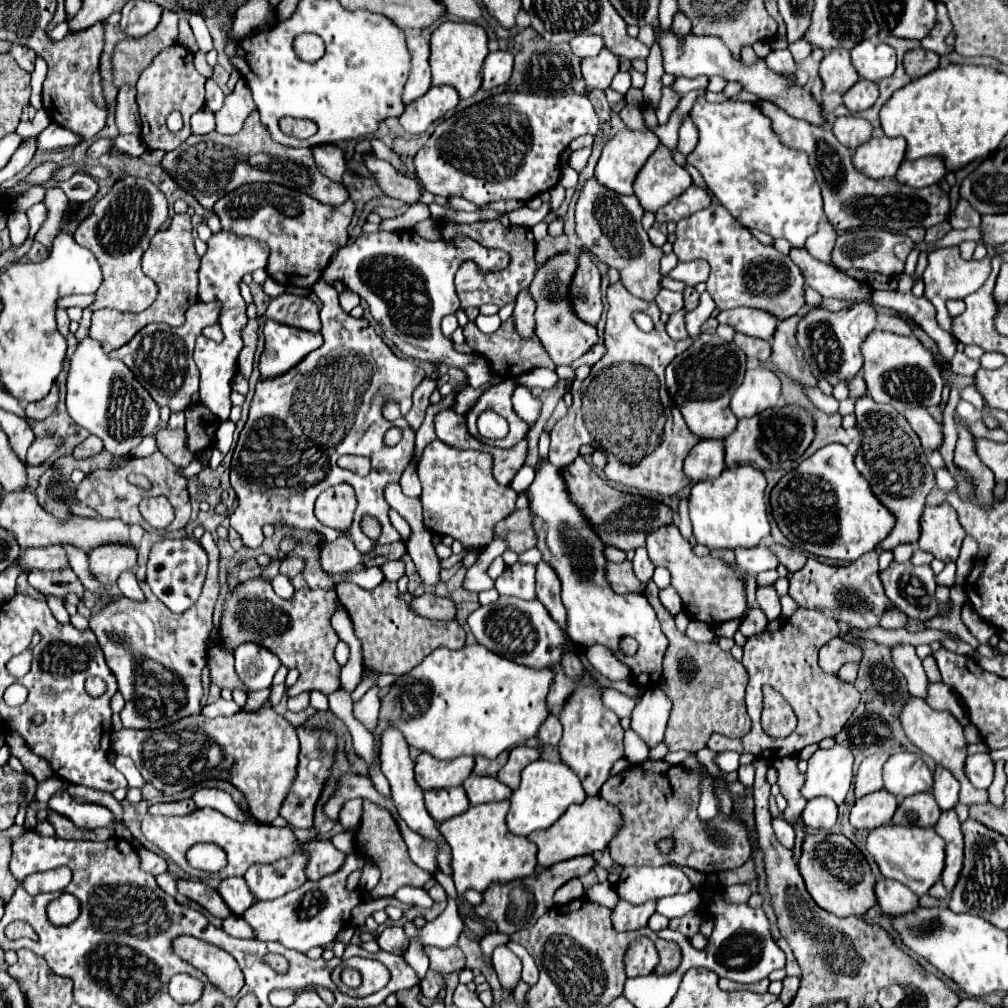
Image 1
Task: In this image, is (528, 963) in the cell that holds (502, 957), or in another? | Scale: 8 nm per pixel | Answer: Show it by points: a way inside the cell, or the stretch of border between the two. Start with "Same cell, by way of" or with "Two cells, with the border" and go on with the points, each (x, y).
Two cells, with the border (507, 943), (508, 948), (521, 960), (521, 963), (523, 964), (523, 970), (521, 971), (521, 980)

